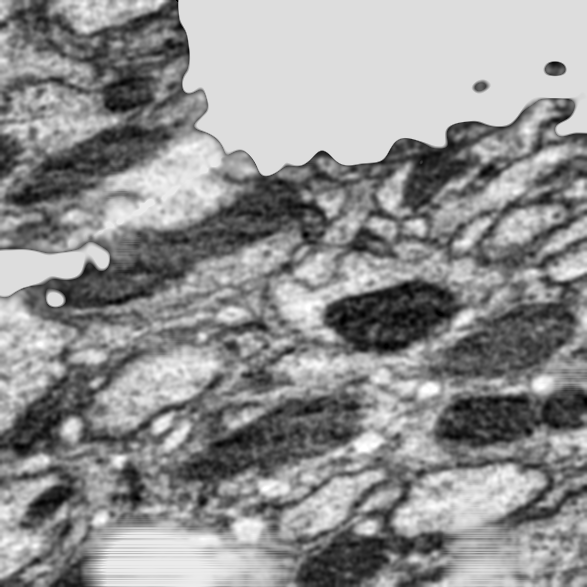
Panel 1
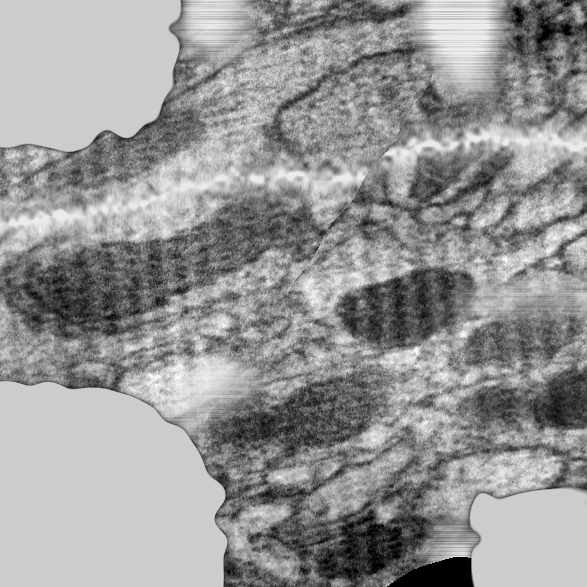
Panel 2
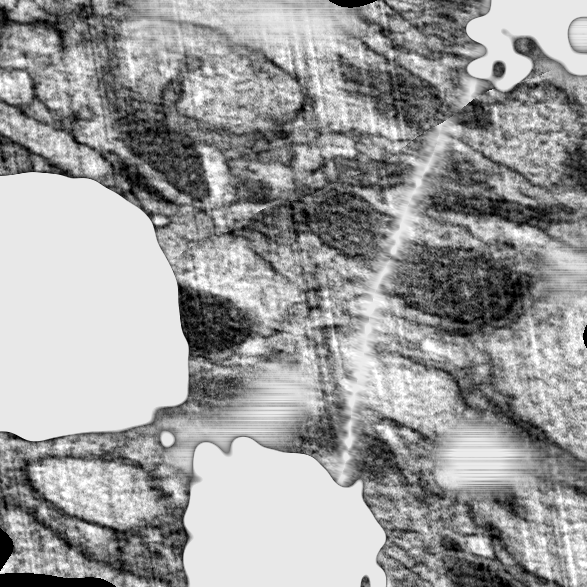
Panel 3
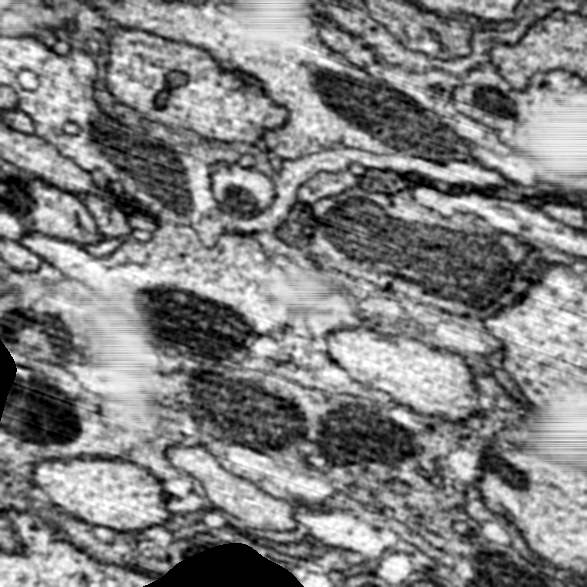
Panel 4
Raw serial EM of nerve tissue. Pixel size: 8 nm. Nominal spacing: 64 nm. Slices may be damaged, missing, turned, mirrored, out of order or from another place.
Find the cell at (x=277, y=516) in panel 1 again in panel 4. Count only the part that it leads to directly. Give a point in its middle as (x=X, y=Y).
(x=239, y=498)

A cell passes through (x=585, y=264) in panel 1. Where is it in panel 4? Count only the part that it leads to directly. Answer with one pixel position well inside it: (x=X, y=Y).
(x=14, y=256)

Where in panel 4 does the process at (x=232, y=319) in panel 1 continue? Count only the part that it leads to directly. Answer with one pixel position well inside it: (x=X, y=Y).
(x=384, y=312)

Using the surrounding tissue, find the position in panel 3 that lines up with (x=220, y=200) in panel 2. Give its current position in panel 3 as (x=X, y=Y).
(x=359, y=188)

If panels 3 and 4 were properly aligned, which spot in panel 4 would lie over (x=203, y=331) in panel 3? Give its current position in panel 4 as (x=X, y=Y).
(x=213, y=335)

